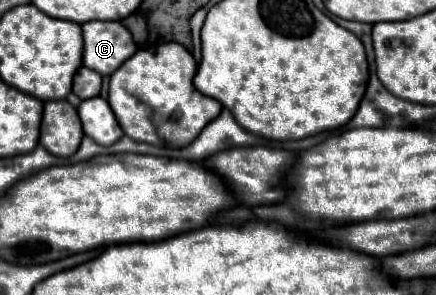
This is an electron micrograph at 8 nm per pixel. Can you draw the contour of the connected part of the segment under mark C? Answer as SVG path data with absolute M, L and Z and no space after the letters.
M85 22L81 28L83 64L103 76L113 74L137 50L121 22Z

